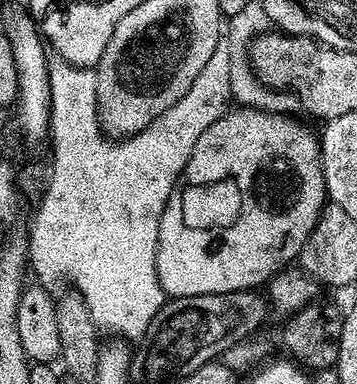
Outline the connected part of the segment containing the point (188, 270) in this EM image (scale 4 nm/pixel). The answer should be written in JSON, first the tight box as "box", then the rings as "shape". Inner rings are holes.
{"box":[156,107,328,298],"shape":[[[234,107],[220,119],[216,119],[216,123],[212,123],[212,127],[208,127],[208,131],[204,131],[204,135],[200,135],[200,139],[196,139],[196,147],[192,151],[184,171],[178,176],[178,182],[174,184],[174,190],[164,207],[164,215],[160,219],[156,271],[162,292],[167,298],[195,297],[209,293],[241,293],[253,290],[255,287],[265,286],[270,278],[283,272],[297,258],[308,235],[312,235],[312,227],[316,227],[316,219],[320,215],[323,205],[328,201],[324,171],[321,167],[319,138],[315,134],[313,137],[300,122],[293,121],[290,117],[281,117],[280,114],[281,112],[278,111]]]}

